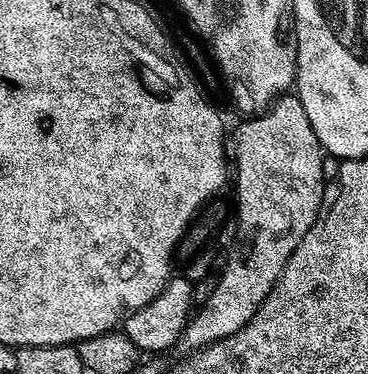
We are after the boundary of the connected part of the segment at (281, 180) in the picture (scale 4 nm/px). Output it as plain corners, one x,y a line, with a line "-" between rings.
287,93
277,99
274,100
272,106
263,111
260,115
255,115
253,117
246,117
241,120
243,123
239,125
238,128
234,131
234,147
232,143
232,163
238,166
238,232
234,235
234,248
230,251
230,256
226,259
226,264
223,265
222,271
220,270
220,274
218,275
218,284
216,285
216,290
212,292
212,297
208,297
208,301
204,301
200,306
191,314
190,321
187,323
186,328
182,331
182,337
180,340
180,347
183,347
183,352
189,353
191,351
197,351
200,347
207,347
210,343
215,343
216,341
220,341
224,337
228,337
232,333
236,333
240,329
244,329
244,325
248,325
248,321
252,321
252,317
255,313
260,309
260,305
263,301
268,297
268,293
271,289
276,285
276,281
280,277
280,273
284,269
284,265
288,261
288,257
292,257
292,253
296,249
296,245
300,245
300,241
304,241
304,233
308,233
308,229
312,229
312,225
316,221
316,217
318,216
318,210
320,209
320,205
322,204
323,198
326,194
326,185
327,180
324,177
324,165
322,164
322,156
324,154
322,150
322,146
320,145
320,141
316,137
316,129
312,129
312,121
308,121
308,113
304,113
304,105
300,105
300,101
298,100
297,94

